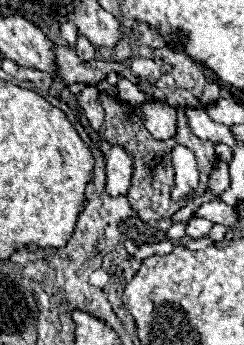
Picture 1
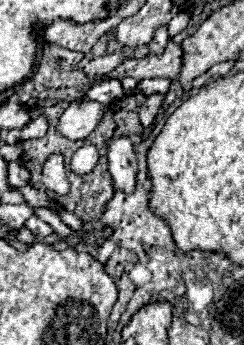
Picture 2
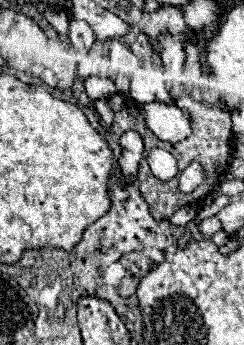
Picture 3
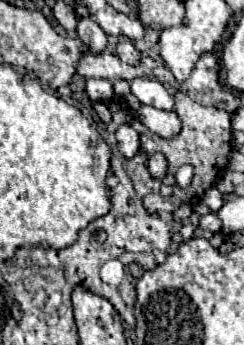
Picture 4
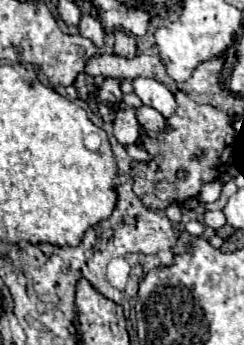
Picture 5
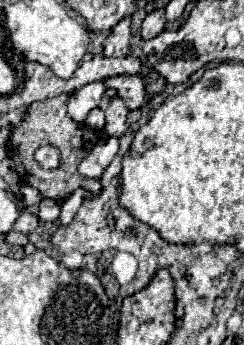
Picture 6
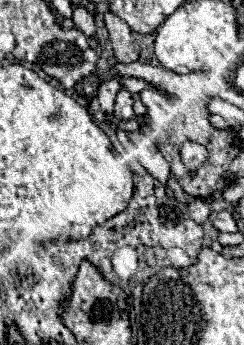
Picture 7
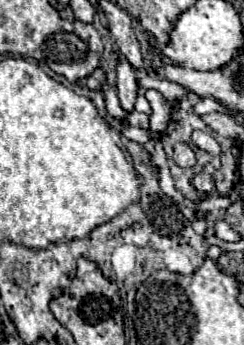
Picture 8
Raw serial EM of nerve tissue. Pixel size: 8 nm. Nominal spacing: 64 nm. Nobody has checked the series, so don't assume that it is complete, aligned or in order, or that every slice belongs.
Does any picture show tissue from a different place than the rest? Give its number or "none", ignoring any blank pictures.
none

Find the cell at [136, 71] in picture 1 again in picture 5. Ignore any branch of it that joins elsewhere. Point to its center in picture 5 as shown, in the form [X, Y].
[126, 46]

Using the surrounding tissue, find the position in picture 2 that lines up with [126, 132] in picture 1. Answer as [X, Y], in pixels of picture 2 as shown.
[116, 130]

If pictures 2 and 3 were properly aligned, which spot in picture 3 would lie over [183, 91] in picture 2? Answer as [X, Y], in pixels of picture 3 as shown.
[67, 95]

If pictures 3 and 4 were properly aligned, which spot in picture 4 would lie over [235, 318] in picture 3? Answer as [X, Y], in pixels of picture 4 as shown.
[230, 314]

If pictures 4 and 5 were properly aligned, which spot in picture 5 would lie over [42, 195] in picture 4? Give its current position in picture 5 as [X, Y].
[41, 194]

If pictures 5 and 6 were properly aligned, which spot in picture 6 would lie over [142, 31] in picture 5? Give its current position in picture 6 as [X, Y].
[99, 32]

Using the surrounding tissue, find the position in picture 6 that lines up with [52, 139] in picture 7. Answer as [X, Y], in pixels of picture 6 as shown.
[188, 136]

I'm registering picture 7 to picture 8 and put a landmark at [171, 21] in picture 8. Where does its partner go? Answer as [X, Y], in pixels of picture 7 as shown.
[170, 24]

